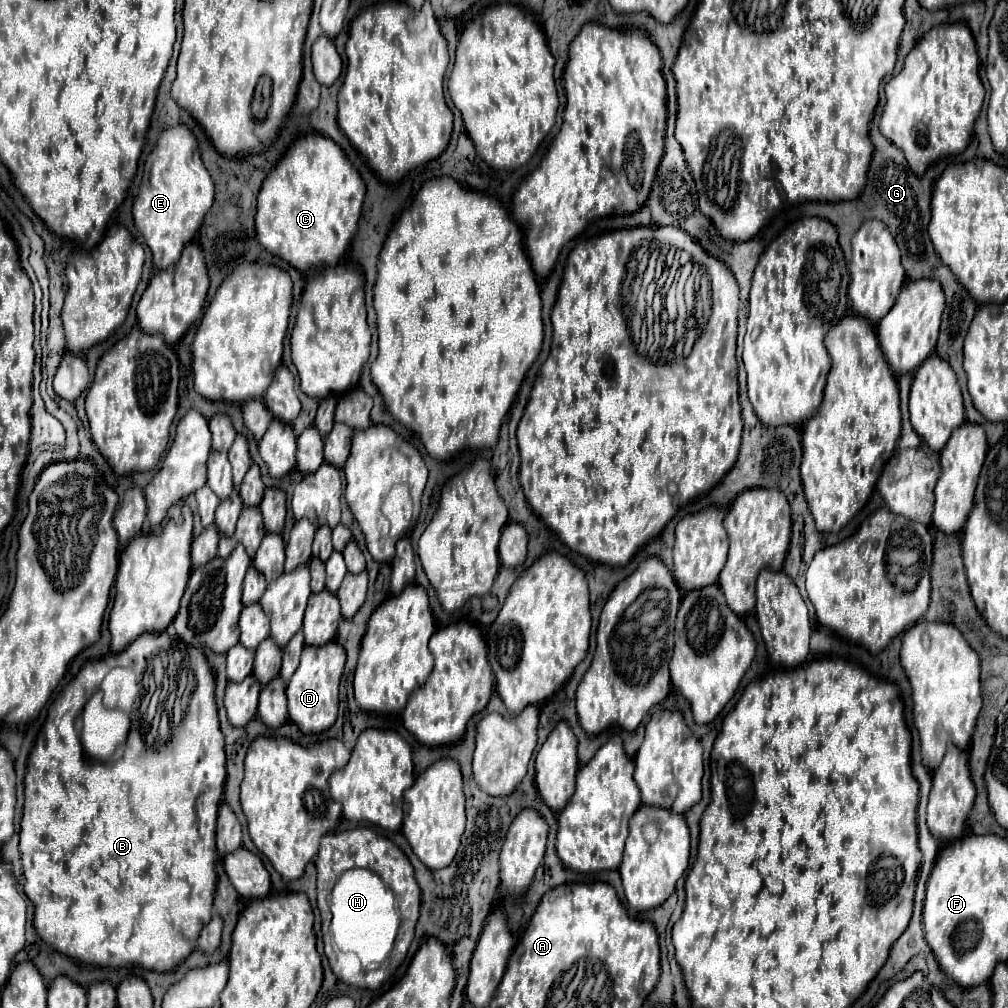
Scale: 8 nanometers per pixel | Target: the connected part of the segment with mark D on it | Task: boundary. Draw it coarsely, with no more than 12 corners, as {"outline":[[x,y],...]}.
{"outline":[[305,646],[287,684],[301,732],[335,724],[345,650]]}

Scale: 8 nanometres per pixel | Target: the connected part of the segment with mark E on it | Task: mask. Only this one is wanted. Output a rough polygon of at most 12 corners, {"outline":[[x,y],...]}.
{"outline":[[185,124],[145,160],[135,226],[157,268],[179,262],[213,180]]}

